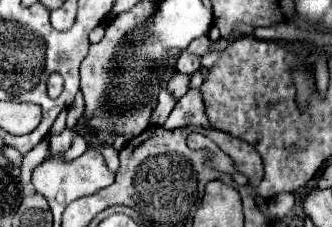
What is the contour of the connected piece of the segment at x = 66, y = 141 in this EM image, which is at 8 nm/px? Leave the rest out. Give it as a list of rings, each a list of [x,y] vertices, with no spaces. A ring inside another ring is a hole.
[[[77,125],[73,129],[65,129],[63,133],[59,135],[53,135],[51,141],[49,141],[49,147],[51,147],[51,157],[61,157],[73,143],[73,137],[77,135]]]

